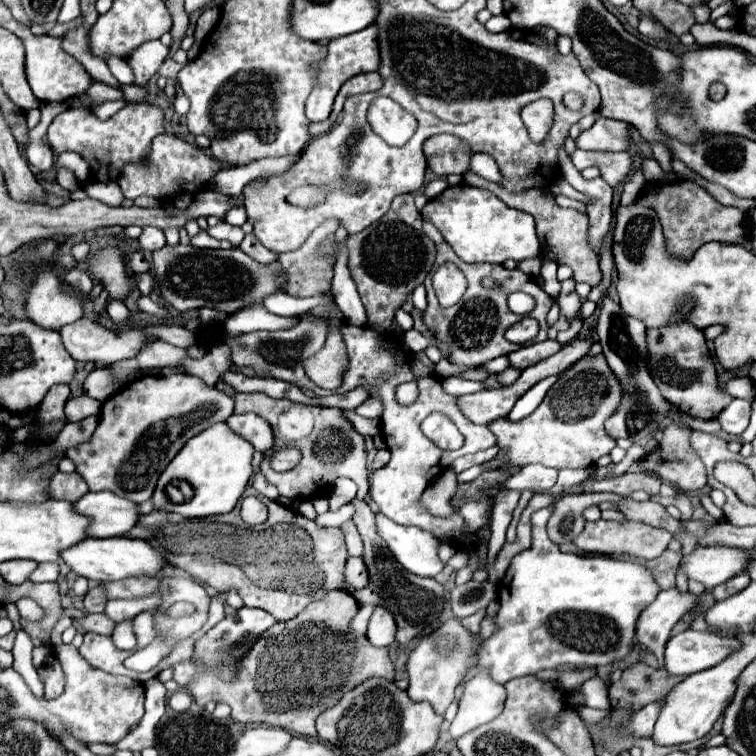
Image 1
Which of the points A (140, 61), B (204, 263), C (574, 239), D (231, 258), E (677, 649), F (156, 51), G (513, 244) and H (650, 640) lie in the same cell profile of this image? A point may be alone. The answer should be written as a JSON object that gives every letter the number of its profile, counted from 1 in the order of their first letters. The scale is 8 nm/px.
{"A":1,"B":2,"C":3,"D":2,"E":4,"F":1,"G":5,"H":6}

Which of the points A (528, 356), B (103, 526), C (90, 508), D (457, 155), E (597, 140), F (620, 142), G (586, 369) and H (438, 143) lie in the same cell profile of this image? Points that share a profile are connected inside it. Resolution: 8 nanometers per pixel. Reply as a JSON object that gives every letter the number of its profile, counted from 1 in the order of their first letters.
{"A":1,"B":2,"C":2,"D":3,"E":4,"F":4,"G":5,"H":3}

